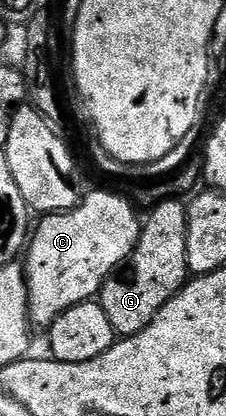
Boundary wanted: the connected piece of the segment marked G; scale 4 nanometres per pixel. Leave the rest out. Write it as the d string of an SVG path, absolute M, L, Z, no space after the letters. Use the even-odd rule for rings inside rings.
M173 197L151 208L149 219L143 220L140 240L137 241L128 262L119 268L100 287L100 308L110 317L117 336L127 337L146 329L150 321L170 301L190 278L186 261L186 221L188 208Z

